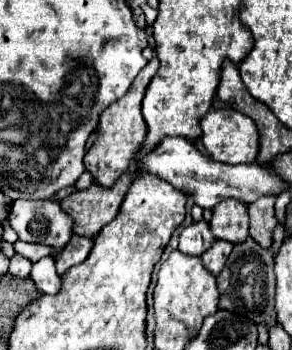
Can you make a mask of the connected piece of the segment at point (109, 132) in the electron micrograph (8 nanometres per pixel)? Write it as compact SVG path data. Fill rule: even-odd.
M153 55L153 59L149 59L149 63L135 77L127 95L123 99L119 99L117 103L109 105L101 113L99 125L97 125L97 131L95 131L95 143L85 155L85 167L91 171L95 183L111 187L119 179L119 175L129 167L137 147L143 143L143 139L147 135L147 125L145 125L143 113L141 113L141 103L143 103L145 89L147 89L151 77L157 73L157 69L159 69L159 59L157 59L157 55Z

